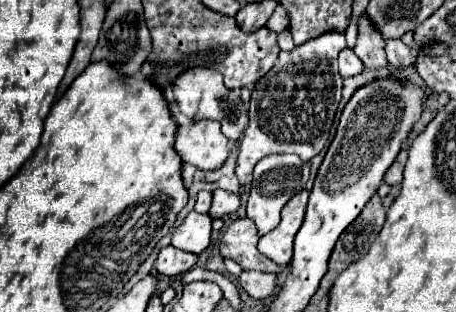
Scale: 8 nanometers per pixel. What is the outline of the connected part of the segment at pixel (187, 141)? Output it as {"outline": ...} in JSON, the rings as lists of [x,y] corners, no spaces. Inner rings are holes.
{"outline":[[[209,119],[195,121],[189,127],[179,127],[175,149],[185,163],[201,171],[213,171],[229,157],[229,139],[225,139],[221,125]]]}

